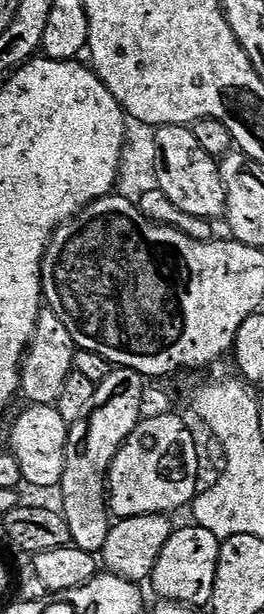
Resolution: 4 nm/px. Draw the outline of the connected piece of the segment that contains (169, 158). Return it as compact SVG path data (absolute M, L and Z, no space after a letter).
M159 127L156 134L156 146L158 147L158 176L159 186L184 214L198 216L201 220L213 221L214 216L219 218L226 215L226 188L222 185L222 170L219 161L196 142L193 131L189 127Z

